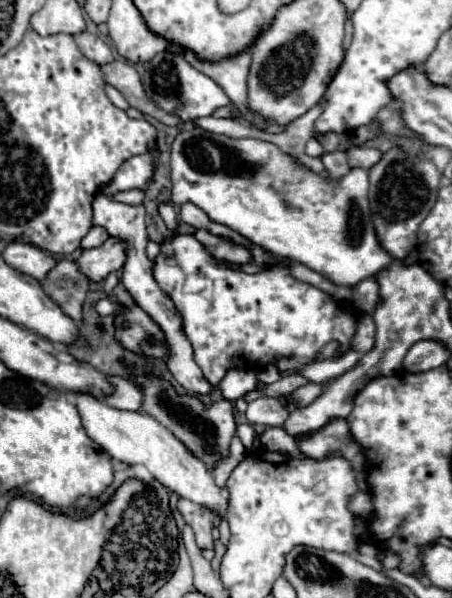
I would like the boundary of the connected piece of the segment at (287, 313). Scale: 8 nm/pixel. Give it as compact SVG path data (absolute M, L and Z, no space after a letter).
M176 235L172 241L162 243L162 253L154 263L154 277L180 311L184 319L184 333L194 347L194 359L204 377L214 387L222 381L224 373L230 367L246 367L248 363L274 363L276 357L290 357L278 363L278 369L290 375L310 363L312 357L332 339L342 343L342 349L338 353L350 349L350 339L356 327L356 315L350 311L350 307L340 307L328 293L308 283L296 281L284 267L268 267L268 271L258 275L234 271L224 263L218 263L192 235Z

